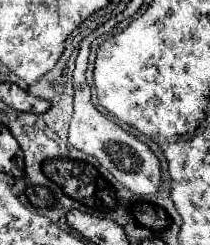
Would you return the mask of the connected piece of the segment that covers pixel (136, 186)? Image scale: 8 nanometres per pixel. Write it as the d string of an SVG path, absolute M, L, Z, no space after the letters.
M110 24L102 26L100 30L92 32L88 38L84 38L80 42L80 52L76 58L76 68L74 68L74 114L70 120L70 132L68 132L68 142L98 158L98 162L118 180L122 182L126 188L130 188L134 194L138 196L148 196L148 194L156 194L160 190L162 184L162 172L160 172L160 160L154 156L154 152L140 142L136 136L128 134L126 130L122 130L118 124L114 124L112 120L108 120L104 114L100 114L96 110L96 106L90 102L90 86L84 78L86 66L88 66L88 54L90 54L90 44L92 40L96 40L98 36L106 34L110 30Z

